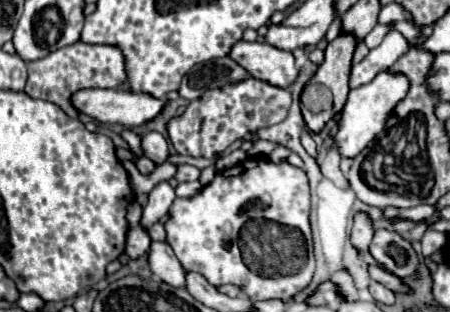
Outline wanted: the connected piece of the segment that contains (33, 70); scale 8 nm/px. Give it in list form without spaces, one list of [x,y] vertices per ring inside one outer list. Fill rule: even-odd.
[[[81,39],[73,45],[67,45],[65,49],[57,49],[49,55],[45,55],[41,61],[29,61],[27,63],[27,85],[25,93],[35,99],[45,99],[55,105],[59,105],[69,117],[77,119],[79,111],[73,107],[71,97],[79,89],[117,89],[125,85],[127,73],[125,73],[125,57],[117,45],[85,45]]]

